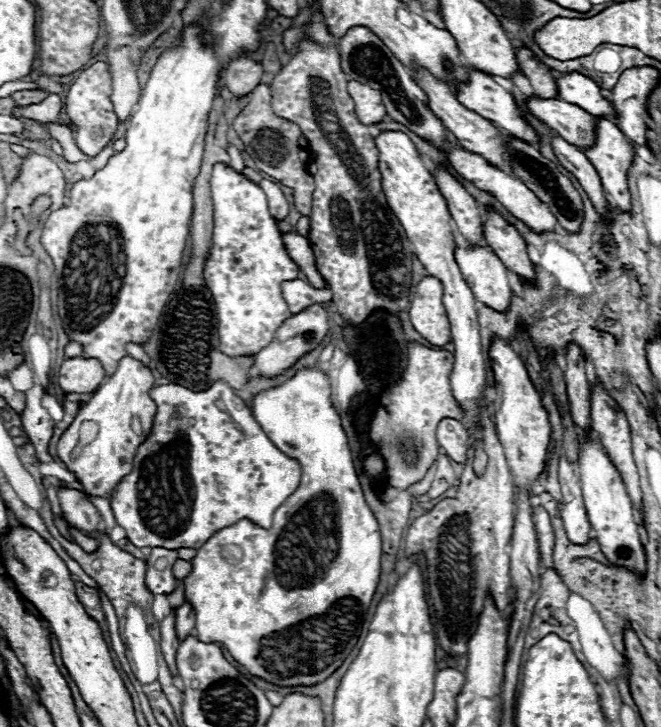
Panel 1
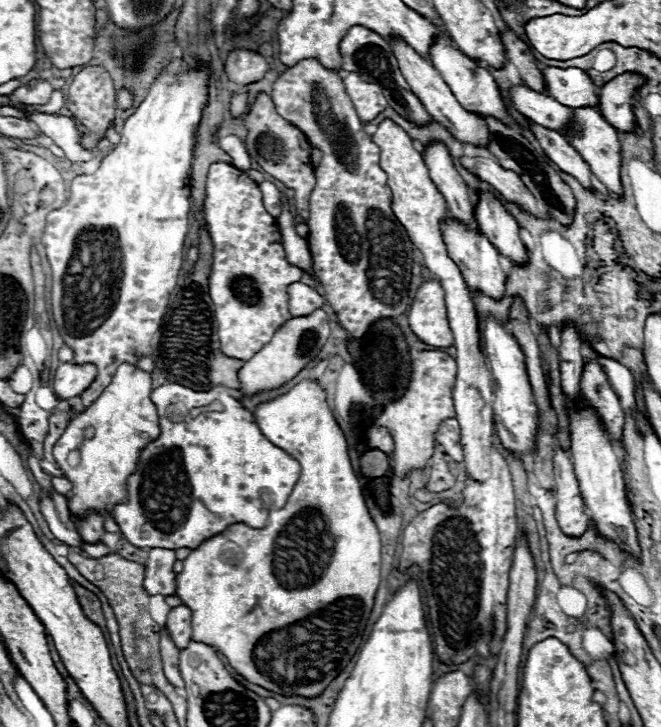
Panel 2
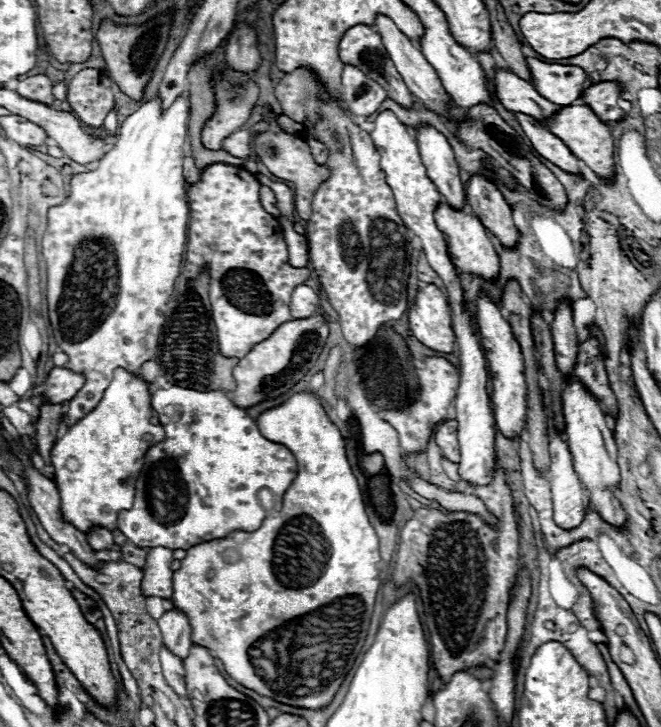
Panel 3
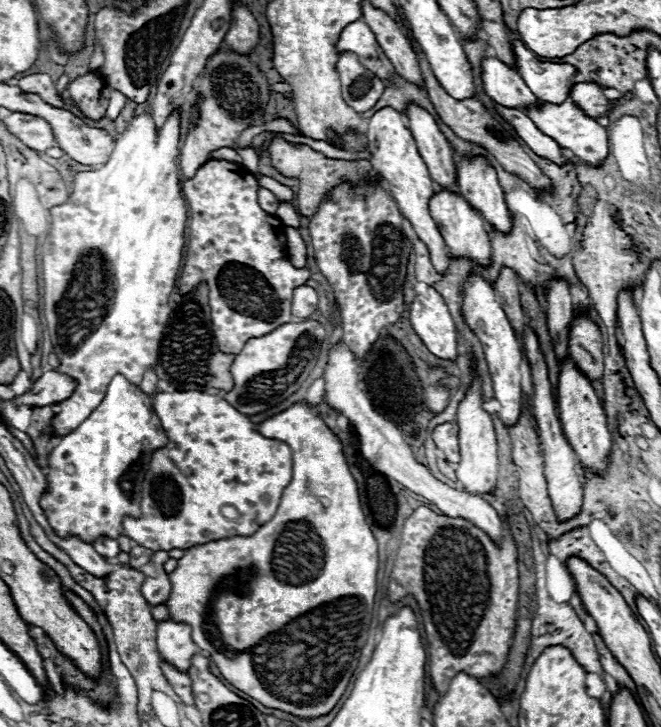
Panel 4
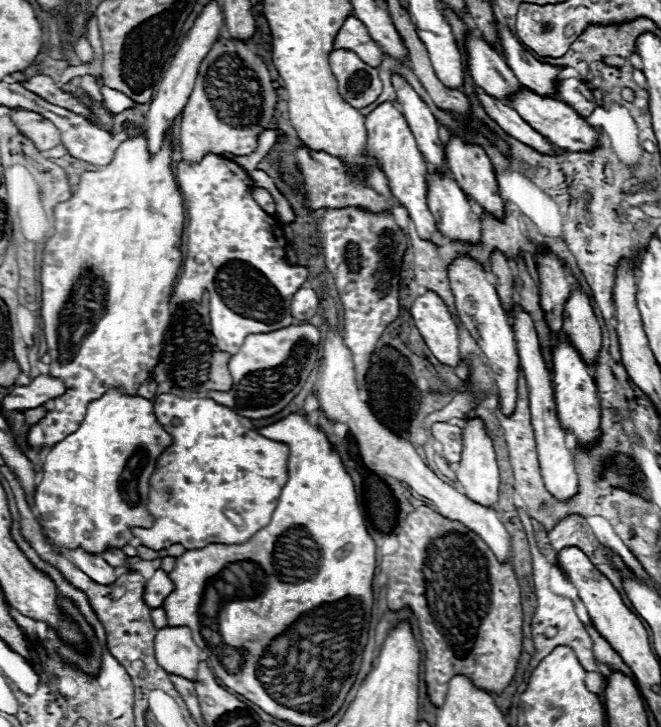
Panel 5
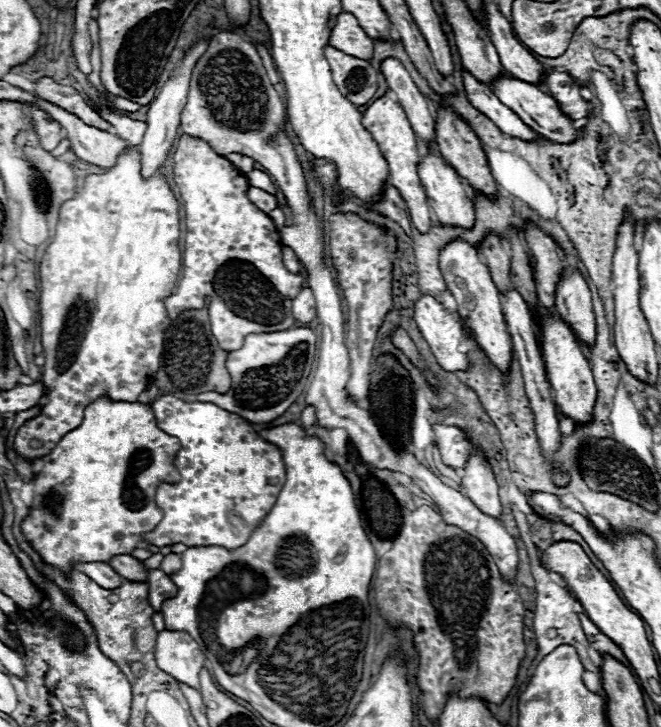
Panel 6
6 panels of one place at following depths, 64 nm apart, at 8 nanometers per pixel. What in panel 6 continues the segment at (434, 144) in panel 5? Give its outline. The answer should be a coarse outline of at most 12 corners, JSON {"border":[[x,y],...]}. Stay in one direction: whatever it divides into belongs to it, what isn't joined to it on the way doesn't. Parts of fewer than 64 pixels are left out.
{"border":[[396,58],[380,66],[386,84],[406,110],[410,126],[434,142],[430,104]]}

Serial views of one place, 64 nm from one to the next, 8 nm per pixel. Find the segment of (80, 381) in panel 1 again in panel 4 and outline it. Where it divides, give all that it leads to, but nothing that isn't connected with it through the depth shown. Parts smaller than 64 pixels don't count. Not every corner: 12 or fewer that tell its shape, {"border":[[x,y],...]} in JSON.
{"border":[[56,370],[42,374],[16,406],[48,406],[68,398],[74,382]]}

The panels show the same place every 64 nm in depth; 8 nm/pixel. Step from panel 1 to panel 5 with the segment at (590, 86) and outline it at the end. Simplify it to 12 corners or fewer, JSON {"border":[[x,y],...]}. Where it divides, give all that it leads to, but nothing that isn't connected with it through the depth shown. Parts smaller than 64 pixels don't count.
{"border":[[496,22],[502,56],[514,76],[542,96],[554,96],[558,66],[542,64]]}

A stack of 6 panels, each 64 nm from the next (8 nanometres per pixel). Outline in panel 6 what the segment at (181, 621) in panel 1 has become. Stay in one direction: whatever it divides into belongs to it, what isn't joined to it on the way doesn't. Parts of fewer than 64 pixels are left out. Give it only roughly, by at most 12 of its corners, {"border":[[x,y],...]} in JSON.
{"border":[[170,630],[156,640],[160,670],[200,690],[206,656],[190,634]]}

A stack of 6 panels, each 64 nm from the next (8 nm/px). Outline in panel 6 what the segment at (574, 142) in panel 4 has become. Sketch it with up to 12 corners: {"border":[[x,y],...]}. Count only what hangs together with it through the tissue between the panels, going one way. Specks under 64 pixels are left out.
{"border":[[512,74],[490,88],[534,132],[572,142],[578,130],[556,100]]}

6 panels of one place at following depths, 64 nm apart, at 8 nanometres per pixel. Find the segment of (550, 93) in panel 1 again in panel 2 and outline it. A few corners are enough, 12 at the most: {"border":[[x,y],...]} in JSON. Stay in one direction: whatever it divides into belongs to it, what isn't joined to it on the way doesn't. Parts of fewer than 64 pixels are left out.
{"border":[[506,24],[500,28],[506,60],[532,90],[544,80],[532,50]]}

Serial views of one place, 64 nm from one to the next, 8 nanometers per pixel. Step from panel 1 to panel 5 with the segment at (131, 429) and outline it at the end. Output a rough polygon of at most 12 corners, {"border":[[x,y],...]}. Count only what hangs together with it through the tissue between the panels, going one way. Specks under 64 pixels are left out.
{"border":[[108,390],[46,454],[34,512],[64,554],[152,526],[172,446],[152,400]]}

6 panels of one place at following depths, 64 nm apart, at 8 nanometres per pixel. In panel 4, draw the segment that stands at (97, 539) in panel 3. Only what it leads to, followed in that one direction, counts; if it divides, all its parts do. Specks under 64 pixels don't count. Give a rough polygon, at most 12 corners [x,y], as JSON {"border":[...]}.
{"border":[[98,538],[94,550],[106,558],[120,554],[118,542],[110,538]]}

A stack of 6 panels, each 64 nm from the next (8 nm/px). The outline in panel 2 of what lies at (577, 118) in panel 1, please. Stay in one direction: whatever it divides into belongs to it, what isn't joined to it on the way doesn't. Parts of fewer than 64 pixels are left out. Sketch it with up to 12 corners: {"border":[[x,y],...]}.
{"border":[[512,84],[508,98],[520,114],[562,132],[572,108]]}

